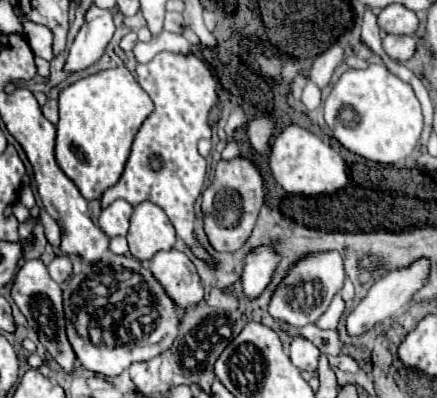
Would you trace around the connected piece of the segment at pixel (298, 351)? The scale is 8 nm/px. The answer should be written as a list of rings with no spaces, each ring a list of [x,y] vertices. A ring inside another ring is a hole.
[[[296,337],[292,339],[292,345],[290,345],[290,359],[292,363],[300,369],[300,371],[306,371],[306,373],[316,373],[318,369],[318,359],[320,359],[320,349],[302,339],[302,337]]]

